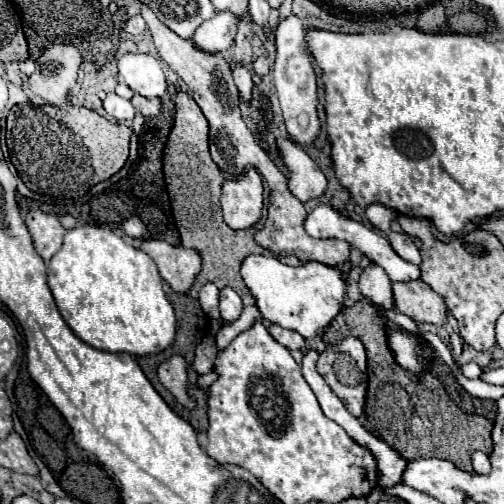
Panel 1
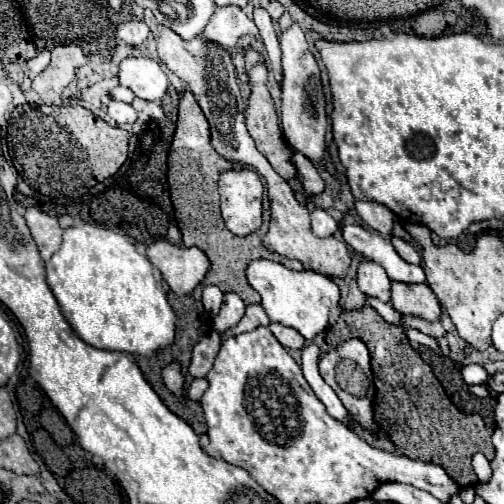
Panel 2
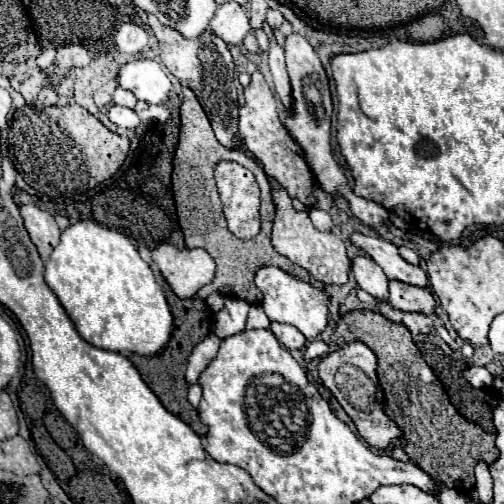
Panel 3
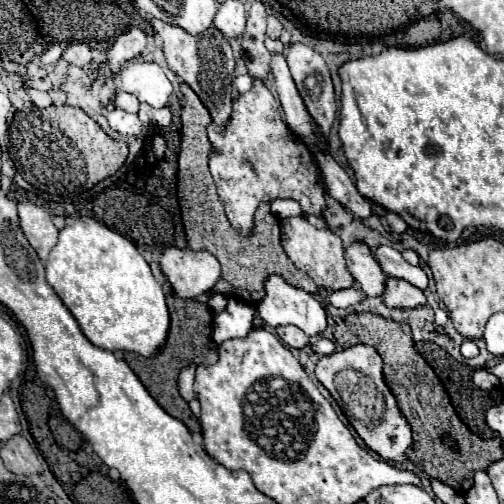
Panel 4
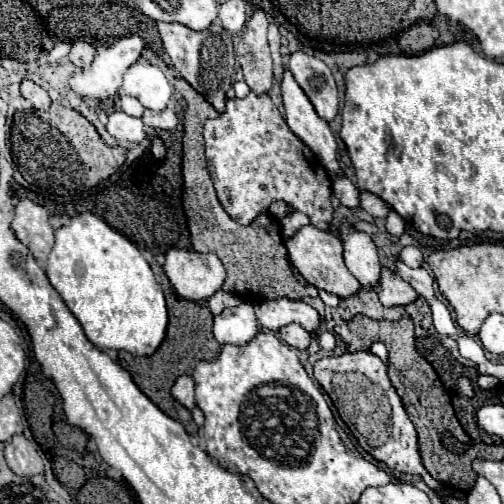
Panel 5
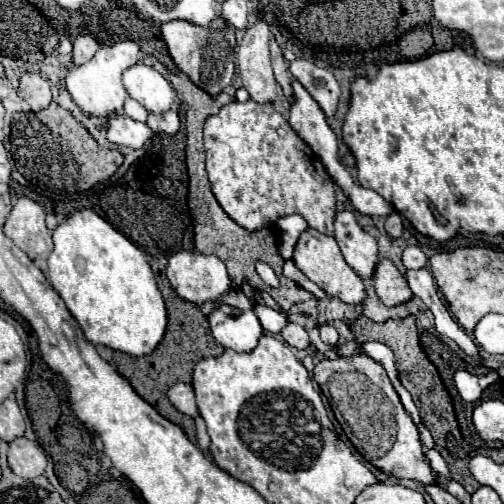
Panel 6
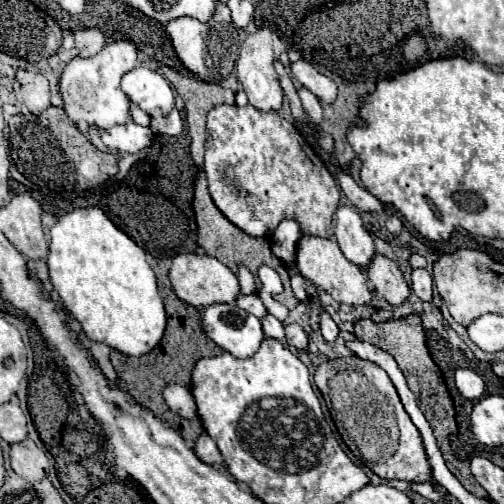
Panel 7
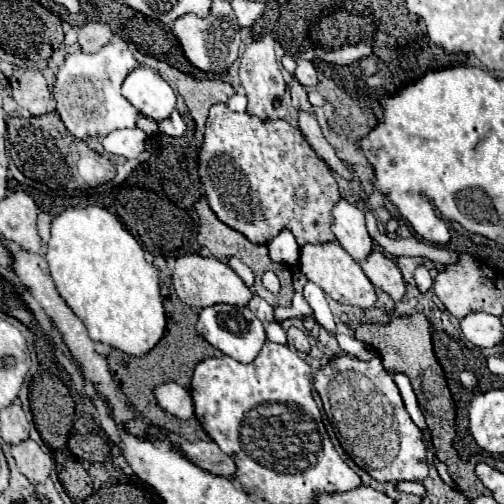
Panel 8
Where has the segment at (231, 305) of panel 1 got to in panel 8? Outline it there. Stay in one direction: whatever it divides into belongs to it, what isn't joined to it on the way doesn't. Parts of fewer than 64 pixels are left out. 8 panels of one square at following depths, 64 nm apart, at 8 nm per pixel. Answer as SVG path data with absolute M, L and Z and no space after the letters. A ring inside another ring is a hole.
M216 304L210 308L202 308L196 330L210 346L218 348L222 354L242 364L250 364L260 354L260 348L266 342L266 332L264 332L262 322L248 308L230 306L230 304Z

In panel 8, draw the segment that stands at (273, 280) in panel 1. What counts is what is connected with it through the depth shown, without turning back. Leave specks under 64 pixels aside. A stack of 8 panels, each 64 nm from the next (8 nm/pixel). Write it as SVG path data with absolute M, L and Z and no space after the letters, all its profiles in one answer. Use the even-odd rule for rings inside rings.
M270 322L270 324L264 324L266 328L266 334L268 334L268 340L270 342L276 342L276 344L286 344L287 335L284 329L278 322Z

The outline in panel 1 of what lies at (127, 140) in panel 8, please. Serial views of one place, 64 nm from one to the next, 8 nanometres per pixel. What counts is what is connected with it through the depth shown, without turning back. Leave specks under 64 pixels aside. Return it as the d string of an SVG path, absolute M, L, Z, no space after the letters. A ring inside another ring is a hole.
M110 92L110 94L106 96L106 100L104 100L104 110L106 110L116 122L120 122L120 124L130 124L132 118L134 118L134 114L136 114L136 110L134 110L134 106L130 104L130 100L124 100L124 98L116 96L114 92Z

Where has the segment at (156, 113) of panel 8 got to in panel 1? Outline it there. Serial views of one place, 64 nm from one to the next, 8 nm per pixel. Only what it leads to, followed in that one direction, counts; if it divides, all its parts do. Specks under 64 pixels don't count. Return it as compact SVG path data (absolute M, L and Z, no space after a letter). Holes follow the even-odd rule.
M124 54L118 62L118 76L144 98L162 98L166 94L162 66L148 54Z

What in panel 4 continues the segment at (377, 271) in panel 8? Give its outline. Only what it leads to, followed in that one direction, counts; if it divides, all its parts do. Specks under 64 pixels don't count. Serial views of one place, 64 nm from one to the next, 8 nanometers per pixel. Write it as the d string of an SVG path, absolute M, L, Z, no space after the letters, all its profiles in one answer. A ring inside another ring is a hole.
M386 278L386 288L382 292L382 300L390 308L416 308L426 302L426 296L420 288L412 286L400 278Z

